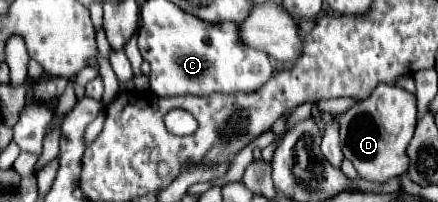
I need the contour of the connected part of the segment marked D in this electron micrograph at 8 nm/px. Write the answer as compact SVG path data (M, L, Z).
M378 84L378 88L362 102L354 104L346 112L332 114L332 120L340 130L340 148L344 158L352 160L360 178L372 182L386 182L408 168L406 148L416 128L416 100L414 94L390 86Z

